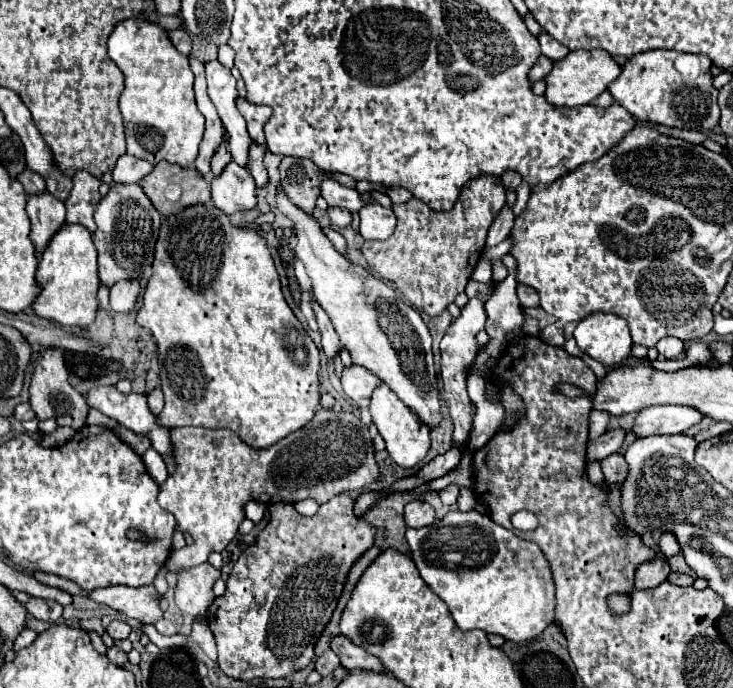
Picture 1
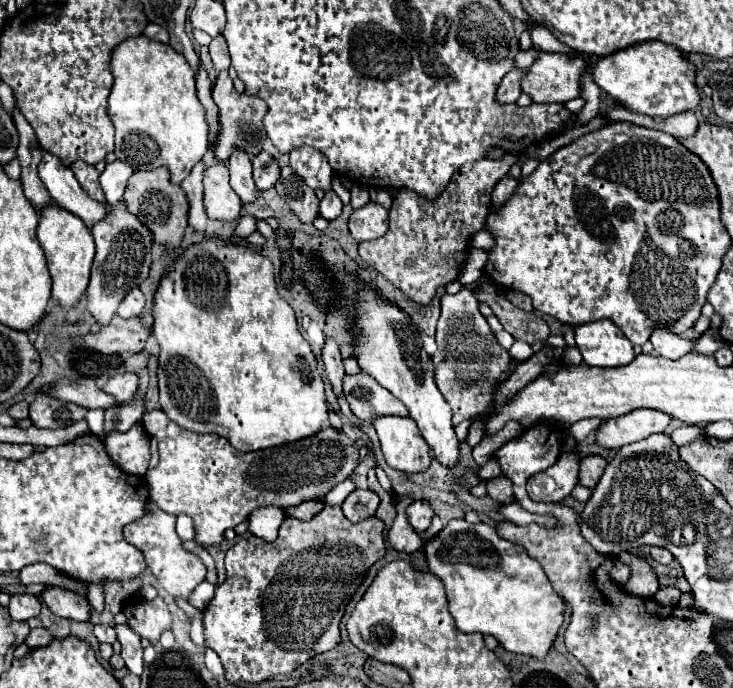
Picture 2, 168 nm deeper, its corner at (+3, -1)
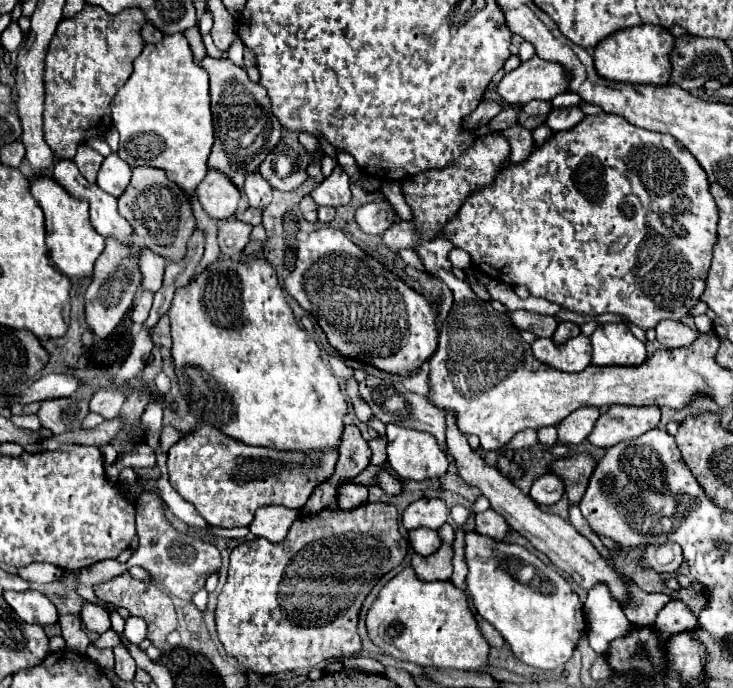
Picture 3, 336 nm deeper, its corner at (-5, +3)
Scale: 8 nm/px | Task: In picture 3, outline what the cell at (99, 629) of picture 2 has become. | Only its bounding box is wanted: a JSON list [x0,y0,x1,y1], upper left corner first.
[94,630,120,648]

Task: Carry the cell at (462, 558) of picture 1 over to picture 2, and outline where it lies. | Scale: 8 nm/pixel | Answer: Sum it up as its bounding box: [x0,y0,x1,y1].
[424,520,564,660]

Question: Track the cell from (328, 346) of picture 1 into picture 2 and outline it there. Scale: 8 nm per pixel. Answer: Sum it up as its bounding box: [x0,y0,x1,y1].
[322,338,344,394]

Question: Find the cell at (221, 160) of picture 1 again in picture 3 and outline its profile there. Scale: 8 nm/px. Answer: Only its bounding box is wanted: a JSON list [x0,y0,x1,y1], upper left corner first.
[184,26,208,62]

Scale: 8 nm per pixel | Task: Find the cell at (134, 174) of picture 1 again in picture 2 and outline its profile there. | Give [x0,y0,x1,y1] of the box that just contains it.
[100,160,134,206]

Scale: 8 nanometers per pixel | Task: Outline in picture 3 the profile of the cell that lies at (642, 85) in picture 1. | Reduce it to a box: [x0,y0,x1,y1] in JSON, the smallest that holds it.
[594,26,674,86]

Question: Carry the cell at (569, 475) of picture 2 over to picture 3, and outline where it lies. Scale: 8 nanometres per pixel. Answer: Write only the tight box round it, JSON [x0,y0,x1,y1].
[530,472,564,504]

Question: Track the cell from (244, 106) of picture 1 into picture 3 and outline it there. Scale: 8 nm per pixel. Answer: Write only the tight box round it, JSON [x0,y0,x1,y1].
[202,56,282,190]

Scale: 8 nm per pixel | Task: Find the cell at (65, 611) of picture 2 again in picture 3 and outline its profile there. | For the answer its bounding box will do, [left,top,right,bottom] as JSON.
[80,602,110,632]

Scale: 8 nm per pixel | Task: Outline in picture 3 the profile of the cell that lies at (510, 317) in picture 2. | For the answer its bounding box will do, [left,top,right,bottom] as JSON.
[510,310,558,338]

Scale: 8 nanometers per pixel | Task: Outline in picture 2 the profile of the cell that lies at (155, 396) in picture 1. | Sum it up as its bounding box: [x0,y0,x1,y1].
[144,410,358,546]

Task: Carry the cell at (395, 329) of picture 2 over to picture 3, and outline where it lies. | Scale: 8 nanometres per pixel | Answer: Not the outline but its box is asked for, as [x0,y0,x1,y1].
[444,412,626,604]

